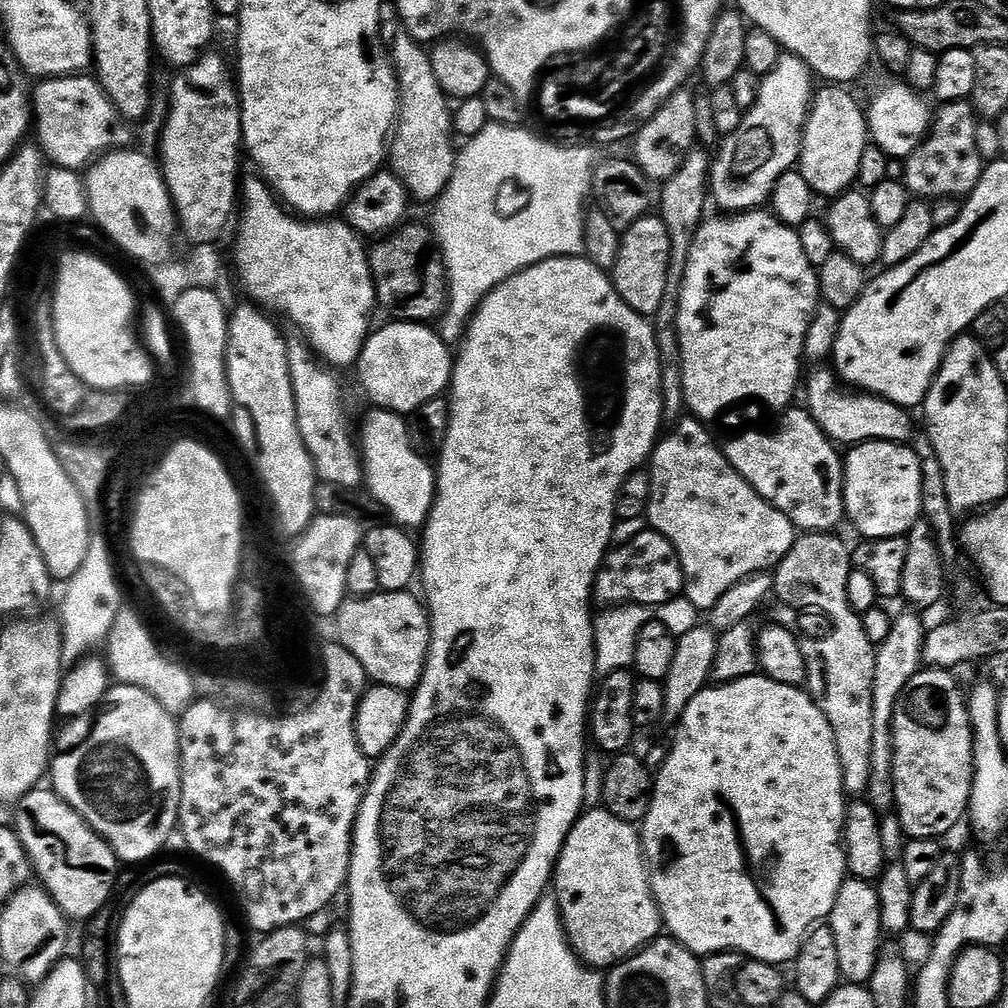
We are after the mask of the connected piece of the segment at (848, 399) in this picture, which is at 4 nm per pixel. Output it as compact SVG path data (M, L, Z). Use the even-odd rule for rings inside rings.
M820 366L807 373L808 413L818 422L829 440L837 446L865 444L867 440L885 440L891 444L907 445L912 436L912 416L909 409L898 406L880 396L849 394L845 385L838 379L835 371L828 366ZM852 395L852 396L847 396ZM844 444L844 445L843 445Z

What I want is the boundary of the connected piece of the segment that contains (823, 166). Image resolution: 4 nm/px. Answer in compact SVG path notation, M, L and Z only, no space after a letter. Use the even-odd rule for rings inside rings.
M824 86L812 97L812 109L808 111L808 121L804 123L804 141L800 143L800 158L798 170L810 182L812 191L817 197L835 198L849 191L856 184L858 165L862 162L862 150L866 150L870 143L868 131L868 117L862 104L840 86Z

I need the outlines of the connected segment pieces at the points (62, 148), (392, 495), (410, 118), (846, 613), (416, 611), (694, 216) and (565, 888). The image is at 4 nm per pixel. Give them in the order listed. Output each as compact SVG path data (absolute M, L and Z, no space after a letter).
M88 74L44 78L32 94L34 136L45 157L57 168L84 170L117 146L128 146L132 136L99 80Z
M372 410L364 429L358 432L358 447L364 461L364 484L368 492L405 530L423 529L436 497L436 473L433 465L412 449L408 422L403 415Z
M381 3L380 23L385 33L398 32L392 44L390 40L392 69L396 72L396 81L400 84L400 110L394 135L390 140L390 171L404 183L404 188L413 201L436 202L446 190L452 171L456 168L458 148L457 145L452 145L453 109L442 86L438 86L438 78L434 78L429 49L418 43L410 33L401 30L400 15L396 13L395 3Z
M812 532L797 537L790 553L773 573L773 593L795 611L818 611L830 618L833 636L820 640L804 640L801 653L805 658L806 691L826 714L826 722L834 730L838 746L838 762L842 766L845 793L860 798L874 780L870 770L870 742L874 738L874 666L875 647L868 643L862 616L850 606L846 583L853 571L849 545L835 533Z
M408 590L378 591L373 596L345 599L336 611L334 623L340 635L338 643L362 662L362 670L366 670L369 681L405 690L415 689L420 683L432 641L432 622L421 597L411 594Z
M697 146L688 153L682 162L678 174L674 174L663 183L660 192L660 209L658 215L670 234L670 270L666 274L666 294L662 297L662 306L658 306L655 320L656 345L660 351L660 389L664 395L664 420L676 422L685 411L684 380L680 376L680 335L676 329L680 291L686 274L686 262L690 258L690 246L694 246L696 231L706 219L704 213L704 196L710 192L710 156Z
M596 806L593 812L585 811L570 830L556 860L554 895L560 907L560 921L568 935L573 952L590 968L608 970L635 956L641 948L648 947L662 932L660 908L648 880L648 866L644 859L644 845L637 825L622 822L614 814Z

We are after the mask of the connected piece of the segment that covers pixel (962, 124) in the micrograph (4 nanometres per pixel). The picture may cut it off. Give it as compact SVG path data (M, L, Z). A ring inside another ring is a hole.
M967 99L941 103L936 113L933 111L932 129L928 137L903 161L904 179L913 197L925 202L952 200L955 196L967 198L978 186L986 167L986 159L979 153L976 126L978 117Z

